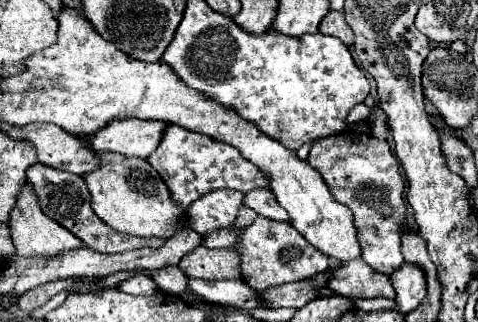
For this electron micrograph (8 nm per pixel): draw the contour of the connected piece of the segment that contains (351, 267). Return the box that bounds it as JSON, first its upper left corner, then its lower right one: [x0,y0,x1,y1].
[329,258,395,298]

